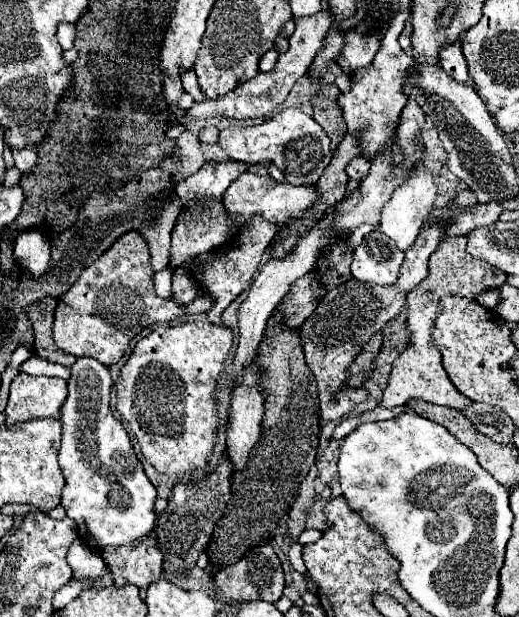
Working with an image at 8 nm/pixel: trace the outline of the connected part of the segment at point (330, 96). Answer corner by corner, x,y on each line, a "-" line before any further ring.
327,85
323,87
323,91
313,97
313,119
323,127
323,131
329,135
331,139
331,149
333,153
337,151
339,145
339,135
345,135
345,119
341,117
341,107
337,105
337,97
341,95
341,91
335,85

